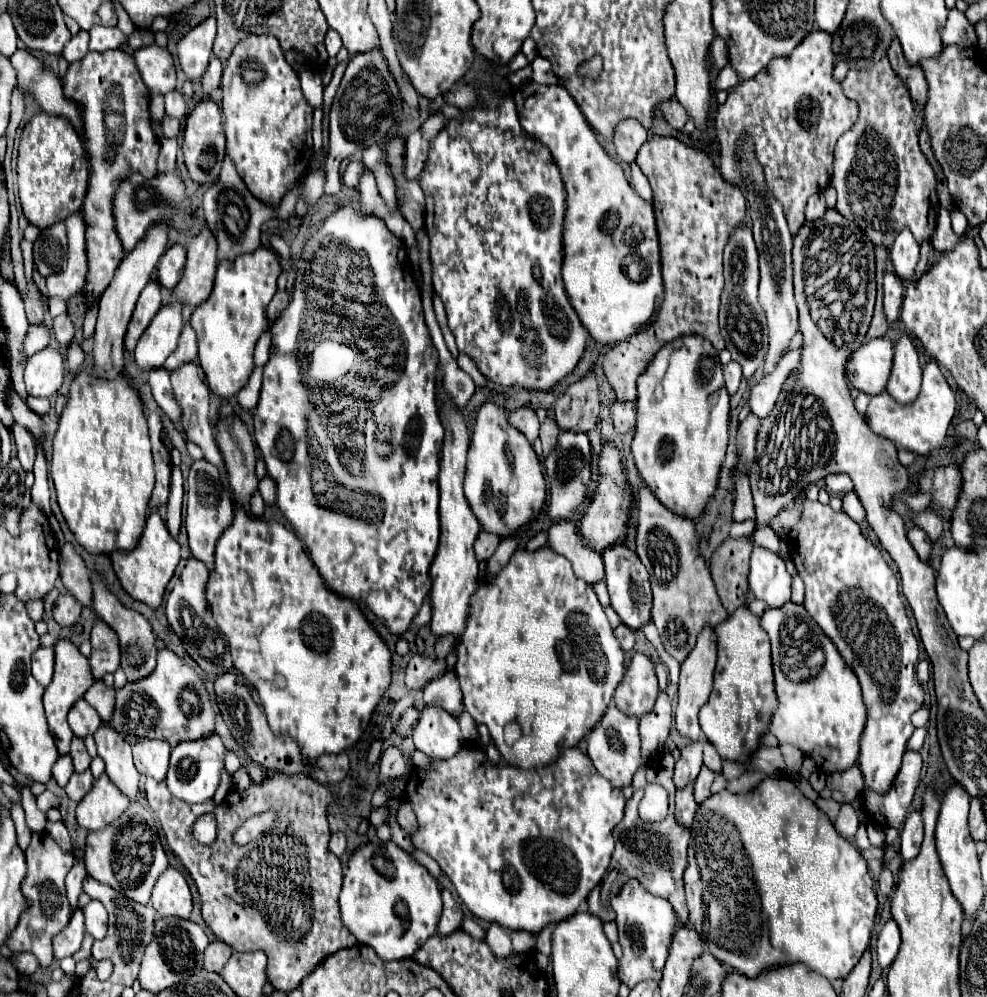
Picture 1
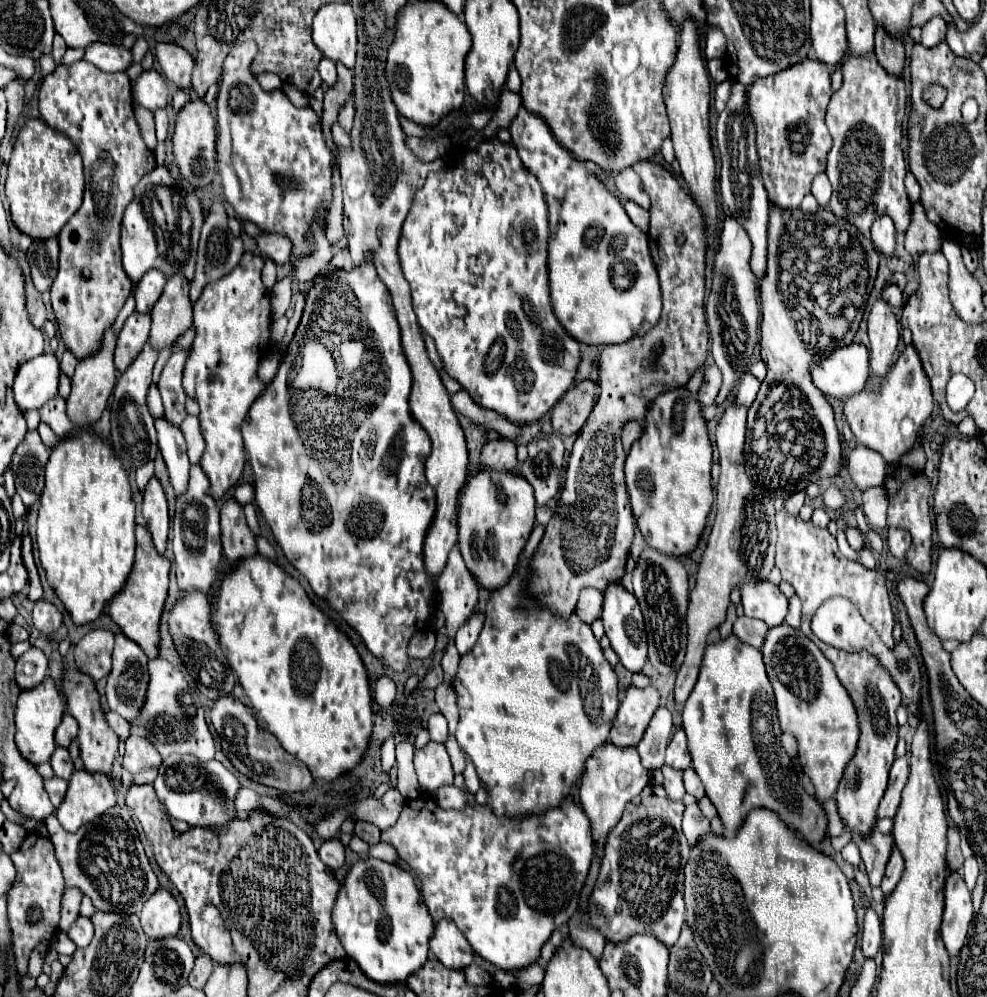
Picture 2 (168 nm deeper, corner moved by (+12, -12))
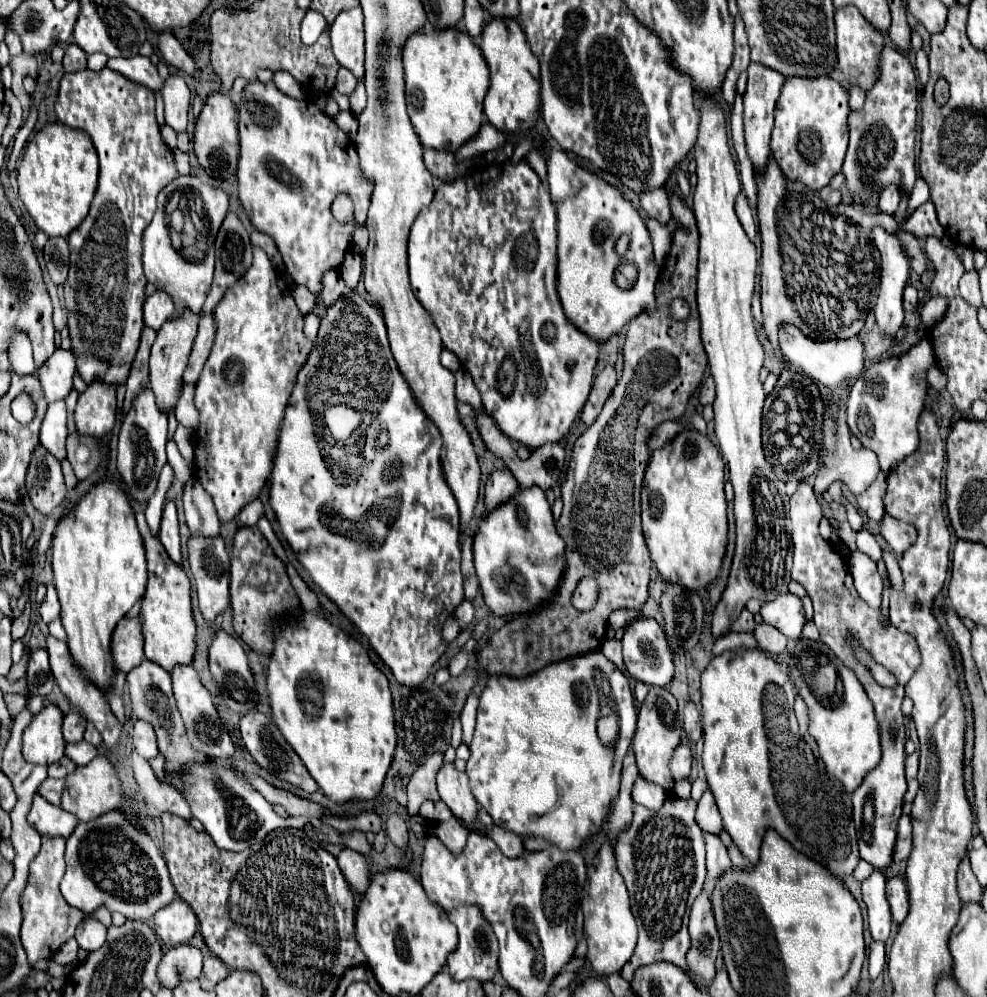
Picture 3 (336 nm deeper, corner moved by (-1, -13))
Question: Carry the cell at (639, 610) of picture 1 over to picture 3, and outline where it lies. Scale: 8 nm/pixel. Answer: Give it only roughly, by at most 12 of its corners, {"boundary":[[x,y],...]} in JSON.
{"boundary":[[639,617],[625,627],[629,675],[665,687],[673,657],[661,625]]}

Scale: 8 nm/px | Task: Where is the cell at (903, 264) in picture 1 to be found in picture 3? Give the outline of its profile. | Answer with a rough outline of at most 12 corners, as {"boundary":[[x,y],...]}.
{"boundary":[[895,185],[883,189],[881,213],[895,215],[901,195]]}

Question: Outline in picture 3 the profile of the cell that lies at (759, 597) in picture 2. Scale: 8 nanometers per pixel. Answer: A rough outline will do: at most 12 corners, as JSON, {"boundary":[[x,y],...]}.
{"boundary":[[793,593],[761,605],[765,623],[789,639],[805,625],[801,599]]}

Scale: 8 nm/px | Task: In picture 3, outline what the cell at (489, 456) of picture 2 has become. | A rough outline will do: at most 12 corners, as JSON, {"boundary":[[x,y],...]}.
{"boundary":[[495,469],[485,483],[487,511],[509,501],[519,481],[509,469]]}

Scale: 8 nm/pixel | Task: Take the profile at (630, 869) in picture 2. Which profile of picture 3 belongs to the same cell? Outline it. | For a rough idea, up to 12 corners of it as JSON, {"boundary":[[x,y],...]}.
{"boundary":[[693,799],[635,805],[615,849],[639,939],[621,969],[687,971],[707,875]]}

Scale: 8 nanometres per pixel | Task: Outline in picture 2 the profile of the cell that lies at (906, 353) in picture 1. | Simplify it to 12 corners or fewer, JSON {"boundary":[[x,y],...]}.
{"boundary":[[878,298],[870,310],[870,370],[892,366],[900,332],[892,308]]}

